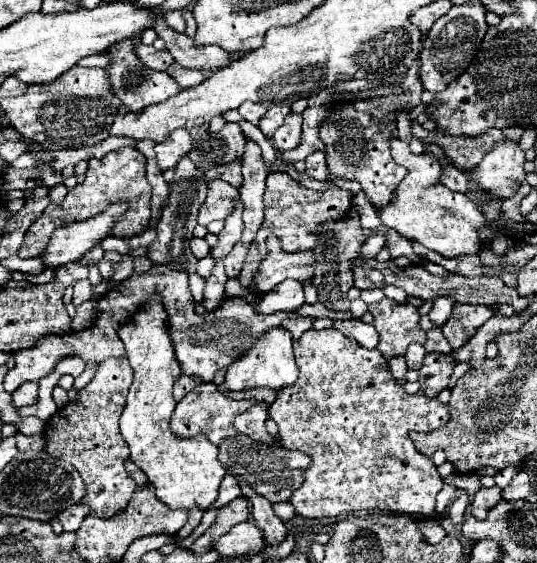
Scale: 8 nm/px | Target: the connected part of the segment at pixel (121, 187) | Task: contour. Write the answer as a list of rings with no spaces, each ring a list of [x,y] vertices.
[[[124,147],[124,149],[106,153],[102,159],[90,159],[84,183],[80,183],[72,191],[68,191],[66,199],[60,205],[48,205],[46,211],[28,227],[28,231],[24,235],[24,243],[18,249],[18,257],[22,257],[22,259],[38,257],[46,249],[52,233],[58,227],[64,227],[74,221],[86,221],[86,219],[98,215],[100,211],[104,211],[110,203],[118,203],[118,201],[130,203],[130,211],[118,221],[114,235],[122,237],[122,239],[140,235],[148,227],[148,221],[150,221],[150,191],[152,191],[152,187],[146,181],[146,157],[138,149]]]

